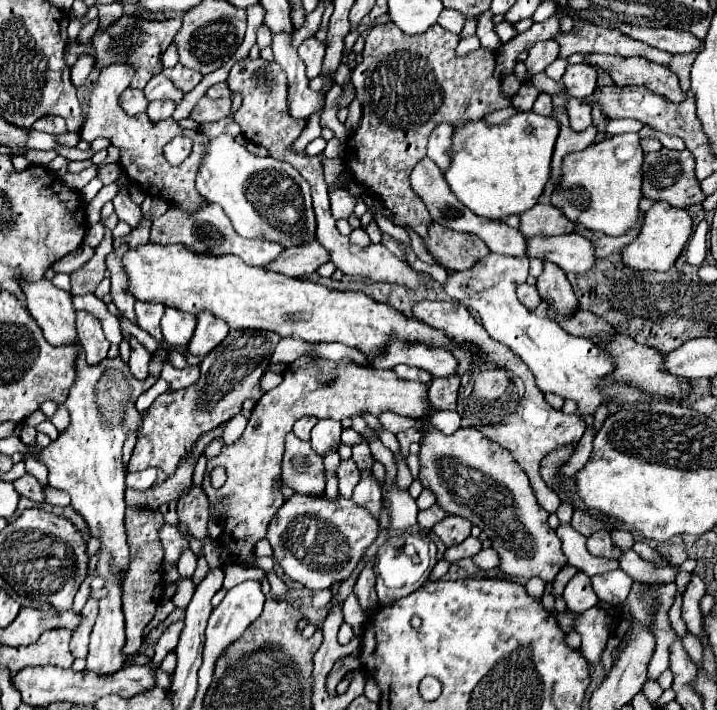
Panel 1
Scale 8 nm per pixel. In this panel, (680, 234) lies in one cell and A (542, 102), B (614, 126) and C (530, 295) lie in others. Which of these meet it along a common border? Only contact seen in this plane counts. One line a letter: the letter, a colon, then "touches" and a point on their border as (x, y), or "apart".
A: apart
B: apart
C: apart

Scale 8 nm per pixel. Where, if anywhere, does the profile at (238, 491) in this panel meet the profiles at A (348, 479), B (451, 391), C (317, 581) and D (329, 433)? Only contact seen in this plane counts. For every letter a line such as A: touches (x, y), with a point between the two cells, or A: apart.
A: apart
B: touches (429, 399)
C: touches (273, 518)
D: touches (330, 418)

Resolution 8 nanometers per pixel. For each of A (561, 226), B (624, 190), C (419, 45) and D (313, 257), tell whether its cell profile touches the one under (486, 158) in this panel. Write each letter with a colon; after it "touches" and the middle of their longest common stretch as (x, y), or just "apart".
A: touches (528, 209)
B: touches (542, 191)
C: touches (468, 121)
D: apart

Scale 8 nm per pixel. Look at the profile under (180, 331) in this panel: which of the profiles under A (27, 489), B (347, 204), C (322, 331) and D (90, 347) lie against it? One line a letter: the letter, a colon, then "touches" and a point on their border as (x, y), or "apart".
A: apart
B: apart
C: touches (180, 310)
D: apart

